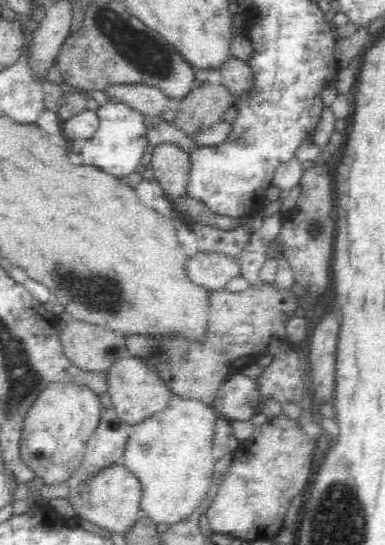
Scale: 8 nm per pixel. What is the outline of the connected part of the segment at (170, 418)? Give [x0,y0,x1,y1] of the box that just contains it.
[122,396,217,525]

